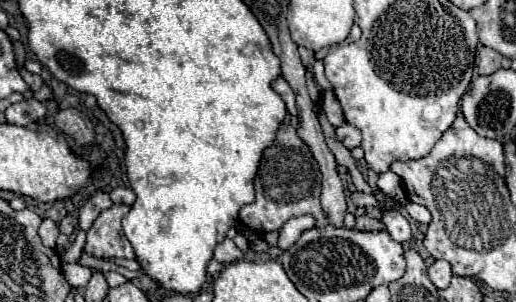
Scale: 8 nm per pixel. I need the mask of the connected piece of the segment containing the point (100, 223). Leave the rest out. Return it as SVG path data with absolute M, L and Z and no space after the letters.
M113 205L105 209L87 231L85 251L93 257L107 259L135 259L135 251L121 229L121 219L129 213L127 205Z

